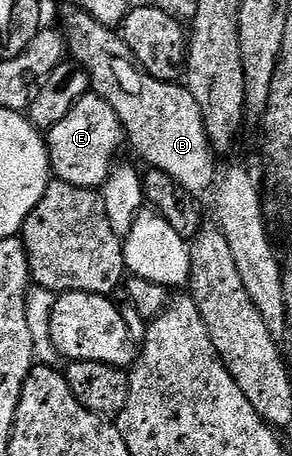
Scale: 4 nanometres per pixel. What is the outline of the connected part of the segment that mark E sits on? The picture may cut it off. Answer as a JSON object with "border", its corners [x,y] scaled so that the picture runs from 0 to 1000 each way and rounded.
{"border":[[[305,206],[274,217],[267,232],[253,232],[253,241],[240,241],[240,250],[226,250],[199,276],[161,283],[158,314],[188,393],[240,408],[342,417],[401,357],[397,340],[411,322],[428,322],[432,300],[418,268],[404,250],[390,250],[377,224]]]}

